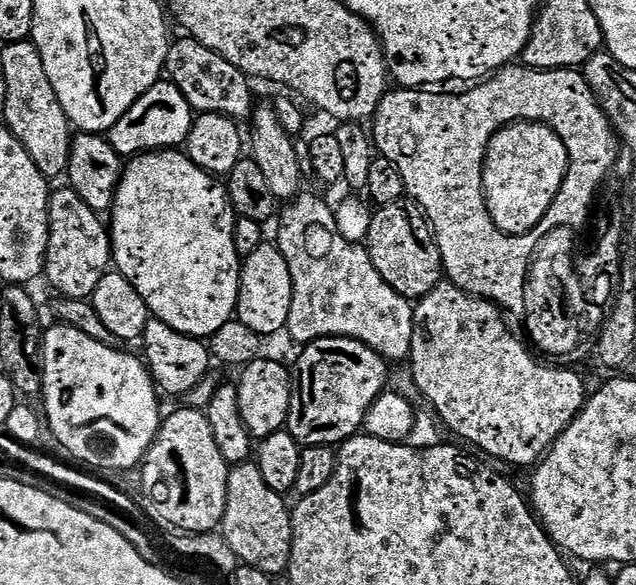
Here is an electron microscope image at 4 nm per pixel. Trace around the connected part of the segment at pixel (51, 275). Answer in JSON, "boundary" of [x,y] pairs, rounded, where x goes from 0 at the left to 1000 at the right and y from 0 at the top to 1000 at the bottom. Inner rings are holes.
{"boundary":[[[108,320],[86,321],[79,333],[79,400],[72,424],[71,479],[79,479],[79,487],[99,509],[129,513],[146,509],[151,484],[164,477],[164,470],[175,458],[176,434],[173,431],[173,395],[164,383],[162,373],[119,333],[119,326]]]}

